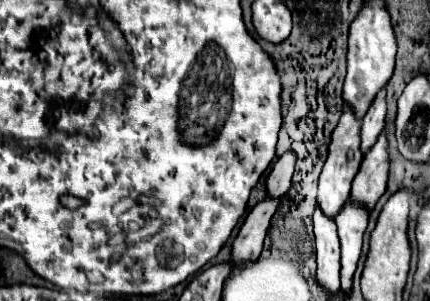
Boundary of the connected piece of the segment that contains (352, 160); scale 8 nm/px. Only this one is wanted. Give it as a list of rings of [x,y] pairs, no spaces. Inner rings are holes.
[[[344,112],[338,126],[332,132],[332,142],[328,146],[328,158],[324,162],[324,168],[322,168],[322,174],[318,180],[318,198],[316,198],[318,208],[328,218],[334,218],[346,204],[346,200],[350,196],[352,180],[360,168],[362,154],[358,152],[358,128],[360,128],[360,124],[354,124],[354,116],[350,116],[350,112]]]

